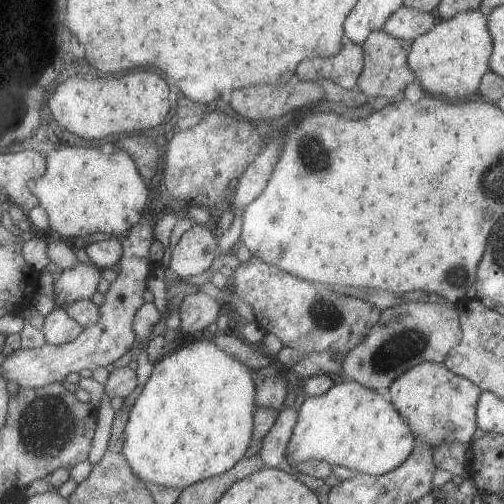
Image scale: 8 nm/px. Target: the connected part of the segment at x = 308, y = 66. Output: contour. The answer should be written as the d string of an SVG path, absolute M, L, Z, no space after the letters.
M345 40L340 52L327 59L311 58L298 64L296 80L315 83L319 78L328 79L346 90L357 88L358 77L364 68L362 45Z

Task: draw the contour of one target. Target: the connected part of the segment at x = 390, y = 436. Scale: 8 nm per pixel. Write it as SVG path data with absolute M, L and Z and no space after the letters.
M355 380L335 384L324 394L306 397L297 411L297 421L285 457L290 463L326 461L369 475L383 475L399 467L412 452L416 437L396 412L387 395L366 388Z

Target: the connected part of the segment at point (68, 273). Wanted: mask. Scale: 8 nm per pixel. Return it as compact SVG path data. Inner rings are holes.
M80 263L76 268L64 270L57 279L58 291L56 308L64 308L69 304L92 298L102 278L100 270L94 264Z

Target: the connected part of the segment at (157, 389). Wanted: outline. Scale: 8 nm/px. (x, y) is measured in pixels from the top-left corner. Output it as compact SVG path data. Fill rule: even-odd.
M198 336L197 341L194 343L180 348L180 350L176 350L164 358L157 358L156 364L153 366L152 374L143 385L142 393L135 400L129 412L129 419L125 428L123 455L131 466L132 472L144 482L158 484L165 488L176 488L180 491L190 486L192 483L197 483L209 479L210 477L224 474L248 452L253 435L253 412L256 408L253 372L251 369L241 364L236 358L226 353L226 351L223 349L221 350L210 337L203 339Z

